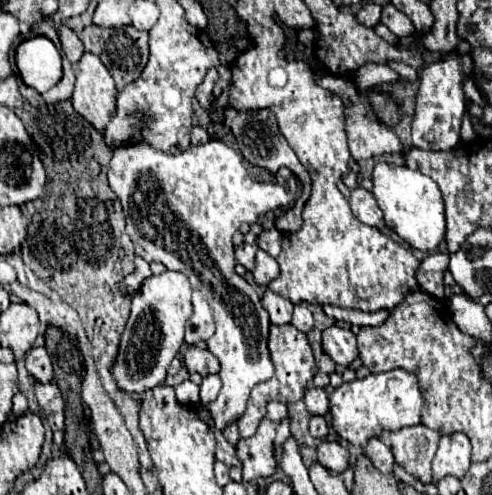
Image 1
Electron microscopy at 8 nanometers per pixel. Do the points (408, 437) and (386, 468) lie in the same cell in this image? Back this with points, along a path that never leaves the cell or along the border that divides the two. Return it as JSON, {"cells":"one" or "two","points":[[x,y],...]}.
{"cells":"two","points":[[380,438],[381,442],[383,442],[383,444],[386,444],[391,449],[391,452],[393,453],[396,463]]}

